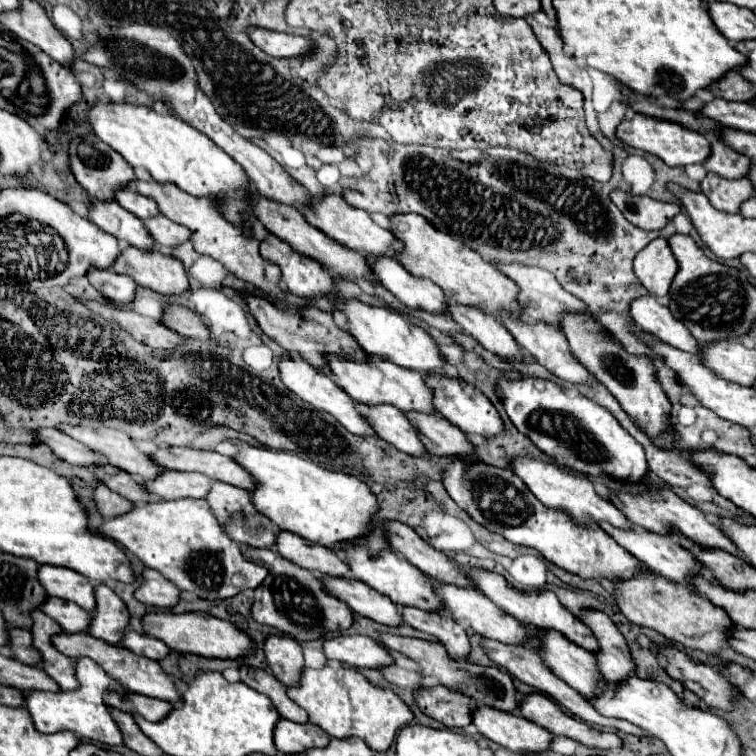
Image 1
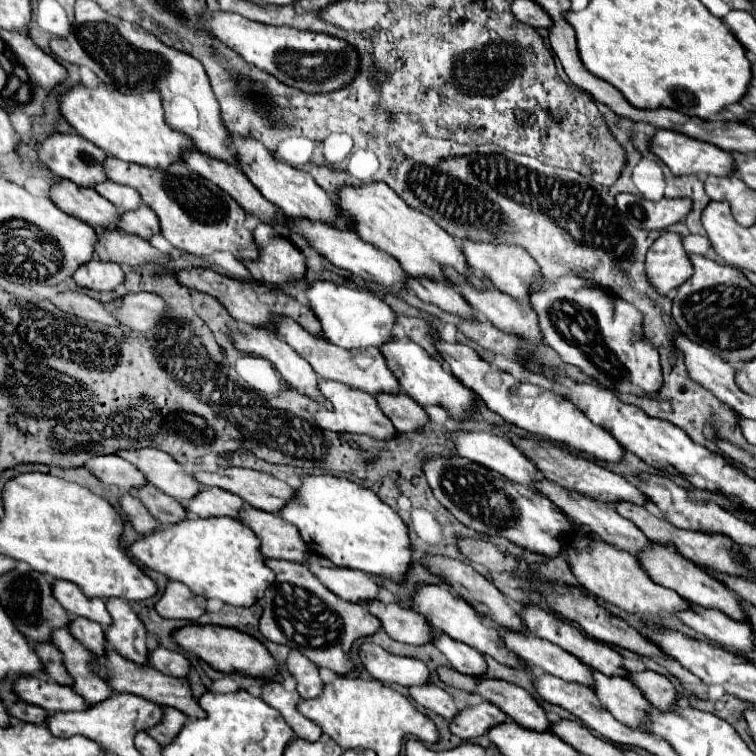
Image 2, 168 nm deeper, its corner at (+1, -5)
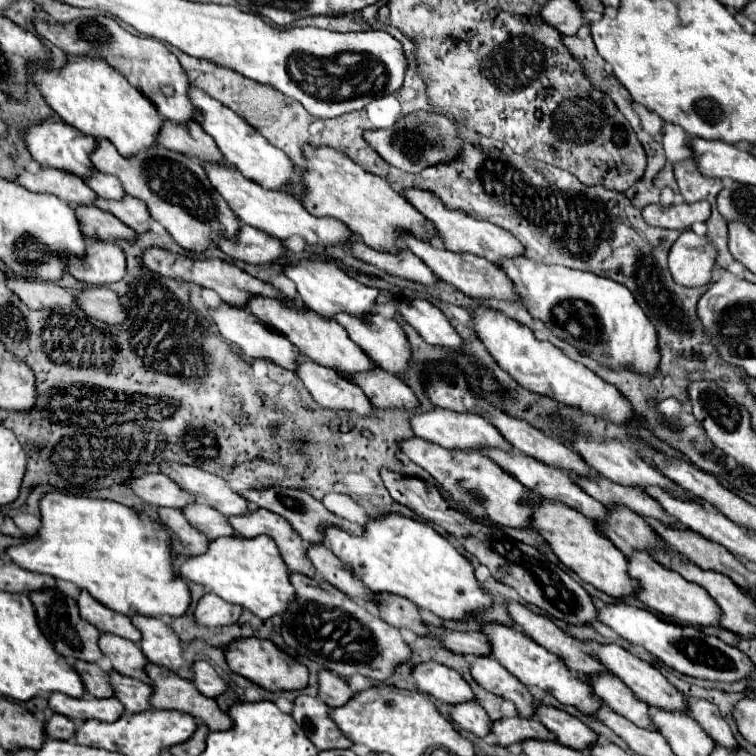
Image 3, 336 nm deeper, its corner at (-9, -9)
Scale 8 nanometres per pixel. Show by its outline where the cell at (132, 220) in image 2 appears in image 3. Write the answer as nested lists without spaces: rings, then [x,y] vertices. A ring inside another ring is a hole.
[[[124,196],[124,200],[120,200],[120,202],[98,198],[96,206],[114,214],[118,220],[122,220],[126,226],[134,228],[136,232],[144,234],[150,230],[150,212],[146,210],[146,204],[142,204],[142,200],[138,200],[138,198]]]

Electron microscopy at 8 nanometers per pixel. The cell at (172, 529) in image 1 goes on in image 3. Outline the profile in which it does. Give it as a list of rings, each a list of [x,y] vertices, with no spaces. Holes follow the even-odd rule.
[[[222,536],[210,540],[204,554],[188,556],[180,566],[180,576],[196,584],[206,586],[208,592],[218,594],[230,604],[248,608],[258,618],[270,618],[282,614],[294,600],[294,586],[288,580],[288,568],[268,536],[244,538],[244,536]]]

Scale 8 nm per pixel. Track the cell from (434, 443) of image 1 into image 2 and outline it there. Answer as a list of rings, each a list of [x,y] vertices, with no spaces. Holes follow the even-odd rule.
[[[384,392],[384,396],[374,398],[380,404],[380,410],[392,420],[398,432],[412,432],[428,422],[424,408],[404,392],[400,392],[400,396],[388,396],[388,392]]]

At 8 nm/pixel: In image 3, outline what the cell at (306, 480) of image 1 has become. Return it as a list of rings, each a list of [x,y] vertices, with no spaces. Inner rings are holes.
[[[390,512],[364,524],[362,536],[350,536],[342,528],[326,526],[324,544],[330,548],[372,592],[390,592],[408,598],[446,620],[464,620],[492,602],[474,576],[470,562],[426,522]]]

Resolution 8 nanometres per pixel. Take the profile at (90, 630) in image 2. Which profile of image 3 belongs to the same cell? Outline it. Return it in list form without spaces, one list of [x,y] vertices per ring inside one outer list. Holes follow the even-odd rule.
[[[104,632],[100,638],[98,638],[98,646],[102,650],[104,656],[110,658],[112,662],[112,668],[124,676],[130,676],[130,678],[138,678],[146,684],[150,684],[148,676],[144,674],[144,664],[148,662],[140,650],[140,646],[136,642],[130,642],[122,636],[116,636],[116,634],[108,634]]]

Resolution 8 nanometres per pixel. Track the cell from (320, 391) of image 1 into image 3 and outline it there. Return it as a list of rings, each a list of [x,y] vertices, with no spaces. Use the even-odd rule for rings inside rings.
[[[224,304],[218,310],[210,310],[210,314],[212,314],[212,320],[216,322],[220,334],[228,342],[236,344],[242,350],[244,356],[248,356],[248,358],[266,358],[266,360],[270,360],[270,362],[274,362],[274,364],[278,364],[286,370],[296,372],[296,368],[298,368],[298,350],[294,348],[294,344],[290,344],[290,340],[286,340],[280,332],[274,332],[274,328],[262,324],[250,310],[238,310],[238,308],[232,308],[232,306]]]

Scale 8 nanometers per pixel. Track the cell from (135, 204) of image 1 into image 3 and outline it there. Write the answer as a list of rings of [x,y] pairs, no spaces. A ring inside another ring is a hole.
[[[98,170],[86,180],[86,184],[104,200],[122,200],[126,196],[126,192],[116,176],[106,176]]]

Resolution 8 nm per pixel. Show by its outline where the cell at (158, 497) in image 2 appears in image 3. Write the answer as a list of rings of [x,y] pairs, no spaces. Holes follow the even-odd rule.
[[[190,502],[190,504],[186,504],[182,508],[182,514],[208,540],[214,540],[218,536],[230,536],[230,534],[234,534],[234,530],[230,530],[230,526],[226,524],[226,516],[220,514],[220,512],[216,512],[214,508],[208,508],[202,502],[194,502],[194,504]]]

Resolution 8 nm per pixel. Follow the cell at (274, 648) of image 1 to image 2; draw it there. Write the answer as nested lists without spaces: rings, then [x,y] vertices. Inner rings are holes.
[[[292,650],[286,660],[286,666],[288,666],[290,674],[298,680],[298,692],[300,692],[300,696],[304,696],[304,700],[320,696],[324,682],[320,680],[318,668],[302,652]]]

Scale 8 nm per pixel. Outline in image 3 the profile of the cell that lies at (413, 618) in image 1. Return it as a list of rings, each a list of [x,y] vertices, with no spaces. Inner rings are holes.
[[[476,656],[474,664],[470,666],[470,672],[472,672],[472,678],[484,690],[494,692],[494,694],[514,702],[520,716],[532,716],[534,696],[518,678],[510,676],[510,672],[506,672],[506,668],[502,668],[502,664],[498,664],[498,660],[494,660],[492,656]]]

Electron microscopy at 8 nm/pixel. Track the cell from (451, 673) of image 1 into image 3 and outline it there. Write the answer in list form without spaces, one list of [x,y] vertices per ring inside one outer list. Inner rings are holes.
[[[538,704],[536,708],[538,710],[534,710],[534,718],[540,720],[556,736],[560,744],[576,750],[586,750],[590,744],[598,740],[594,730],[590,730],[586,724],[582,724],[578,718],[570,716],[568,712],[544,704]]]

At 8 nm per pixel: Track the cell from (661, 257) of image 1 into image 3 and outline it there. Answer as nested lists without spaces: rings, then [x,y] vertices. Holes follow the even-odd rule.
[[[684,230],[668,254],[670,274],[680,286],[704,286],[712,280],[714,258],[716,250],[710,246],[706,236],[698,236],[692,230]]]

